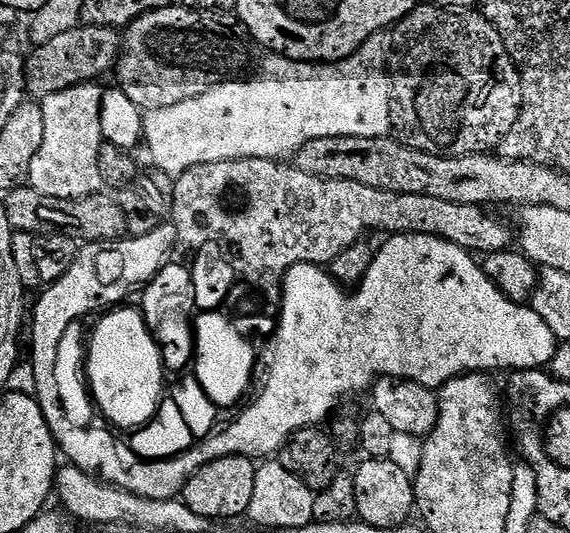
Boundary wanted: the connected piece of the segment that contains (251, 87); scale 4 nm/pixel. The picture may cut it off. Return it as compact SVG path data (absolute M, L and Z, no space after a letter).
M378 33L348 59L318 65L278 58L273 71L262 79L221 83L199 97L171 105L167 109L144 112L143 143L149 146L152 166L176 177L187 169L204 163L222 163L228 159L276 159L296 156L298 149L319 137L371 137L384 139L390 134L391 75L387 64L391 59L391 39Z

